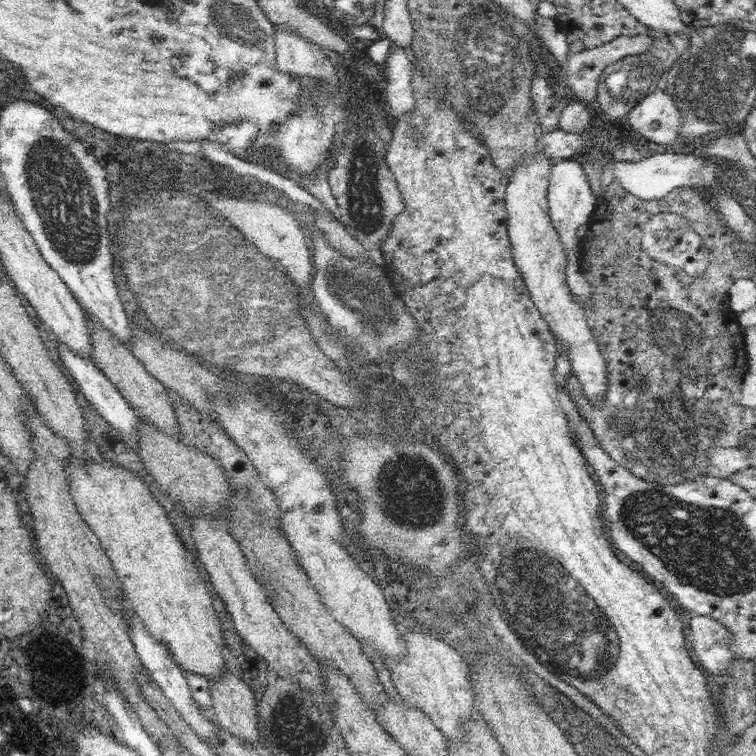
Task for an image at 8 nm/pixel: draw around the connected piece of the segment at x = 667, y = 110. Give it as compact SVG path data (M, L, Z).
M656 88L639 102L628 114L625 124L638 130L646 143L655 142L672 147L684 144L679 136L681 116L670 93Z

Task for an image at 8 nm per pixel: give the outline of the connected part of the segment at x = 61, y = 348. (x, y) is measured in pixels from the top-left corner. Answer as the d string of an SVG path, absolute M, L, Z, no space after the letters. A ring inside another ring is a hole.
M58 341L57 353L61 361L65 364L68 374L71 374L75 378L75 382L80 386L88 402L104 417L106 422L121 432L122 438L126 439L127 444L136 442L140 424L139 417L133 411L134 408L130 406L130 403L122 396L122 393L116 389L116 386L114 386L110 379L96 366L95 361L74 353L62 341Z

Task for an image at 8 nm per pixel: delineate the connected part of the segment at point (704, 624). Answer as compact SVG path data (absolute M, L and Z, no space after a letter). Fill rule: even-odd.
M691 615L690 632L692 650L706 673L721 675L736 659L731 651L732 634L713 618Z

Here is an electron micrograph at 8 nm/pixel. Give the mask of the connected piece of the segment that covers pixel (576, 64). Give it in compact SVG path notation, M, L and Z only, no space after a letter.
M635 34L634 36L619 36L620 38L606 42L603 46L594 47L590 49L583 49L580 52L569 52L568 63L566 67L557 68L555 64L555 75L554 78L559 82L568 95L572 98L578 98L588 106L596 107L597 100L597 86L598 78L600 78L601 72L608 66L625 56L637 55L645 53L646 51L651 52L653 49L653 38L648 34Z

